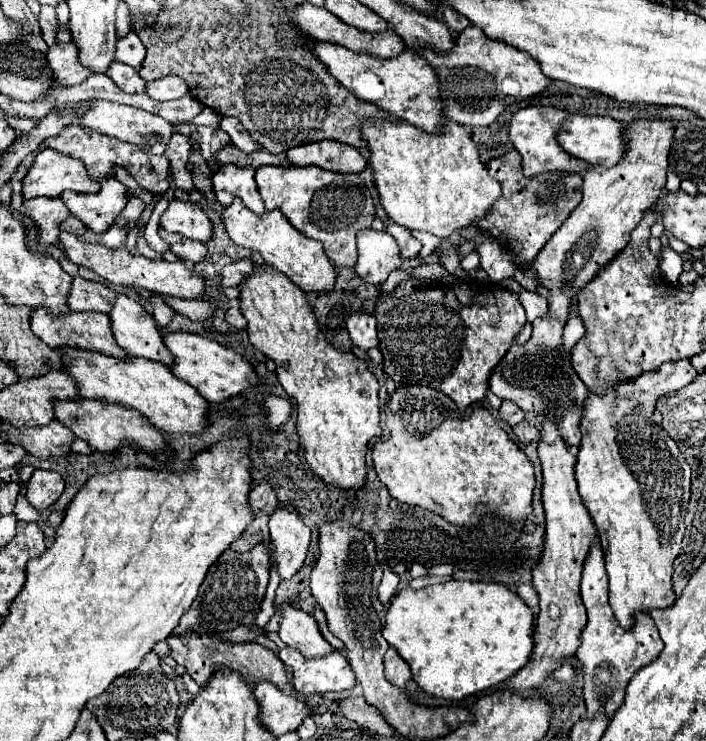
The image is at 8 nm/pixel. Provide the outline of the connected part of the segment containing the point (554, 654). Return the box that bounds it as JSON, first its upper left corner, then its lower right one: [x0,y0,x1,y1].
[504,419,596,693]

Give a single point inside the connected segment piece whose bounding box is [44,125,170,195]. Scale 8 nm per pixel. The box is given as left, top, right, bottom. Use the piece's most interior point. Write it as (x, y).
(101, 154)

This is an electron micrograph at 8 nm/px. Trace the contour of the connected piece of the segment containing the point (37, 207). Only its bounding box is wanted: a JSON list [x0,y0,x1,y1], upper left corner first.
[20,197,70,245]

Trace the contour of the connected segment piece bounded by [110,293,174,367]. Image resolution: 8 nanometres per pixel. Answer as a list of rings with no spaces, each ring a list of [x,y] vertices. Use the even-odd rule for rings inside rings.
[[[120,293],[114,311],[110,311],[112,333],[120,347],[124,347],[132,357],[144,357],[172,365],[174,357],[162,341],[162,333],[154,317],[132,297]]]

